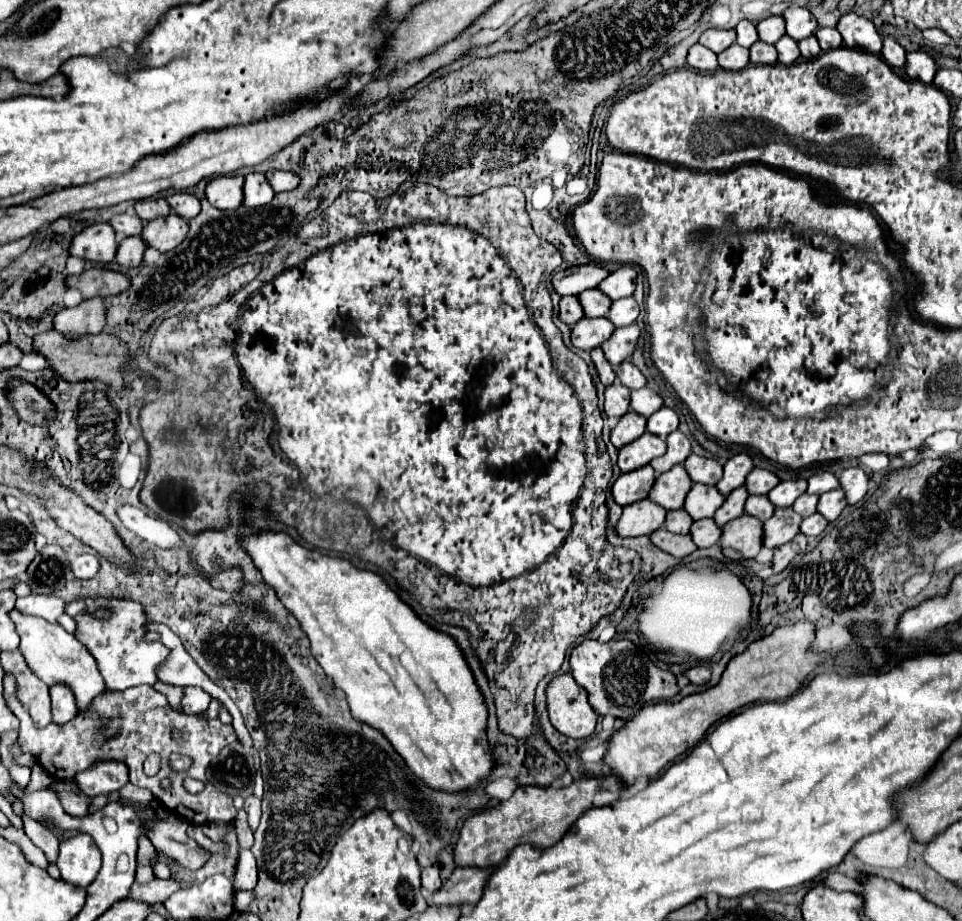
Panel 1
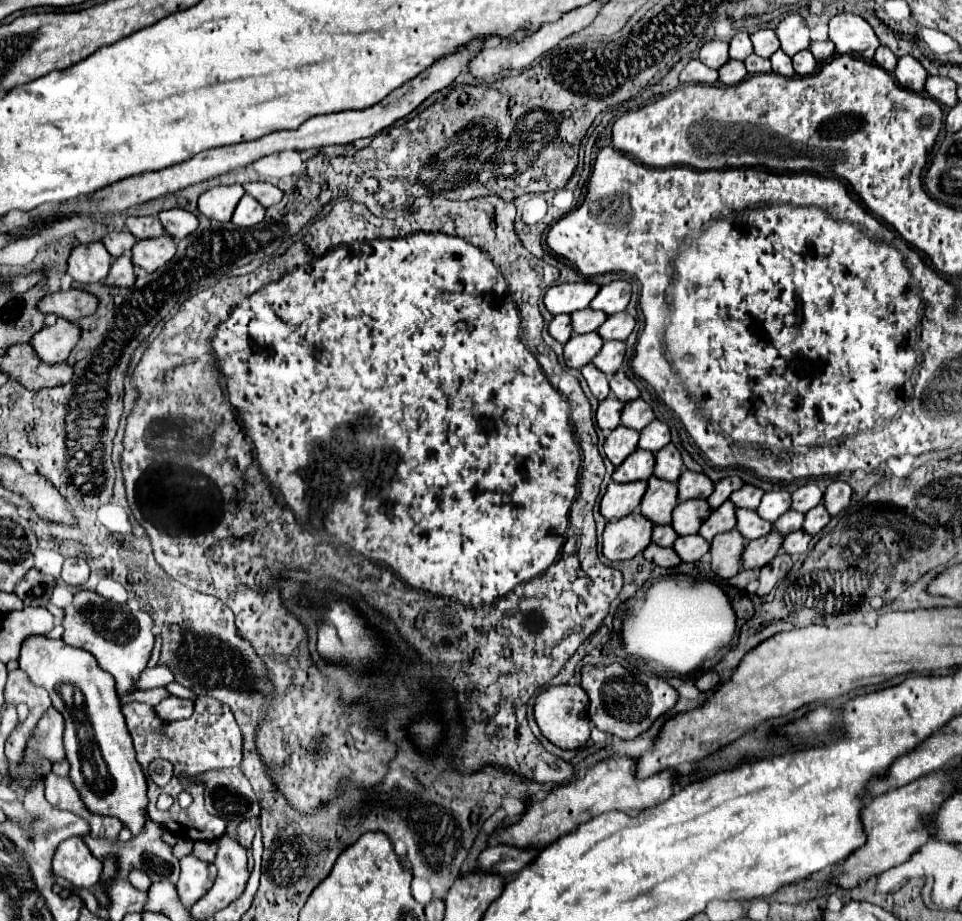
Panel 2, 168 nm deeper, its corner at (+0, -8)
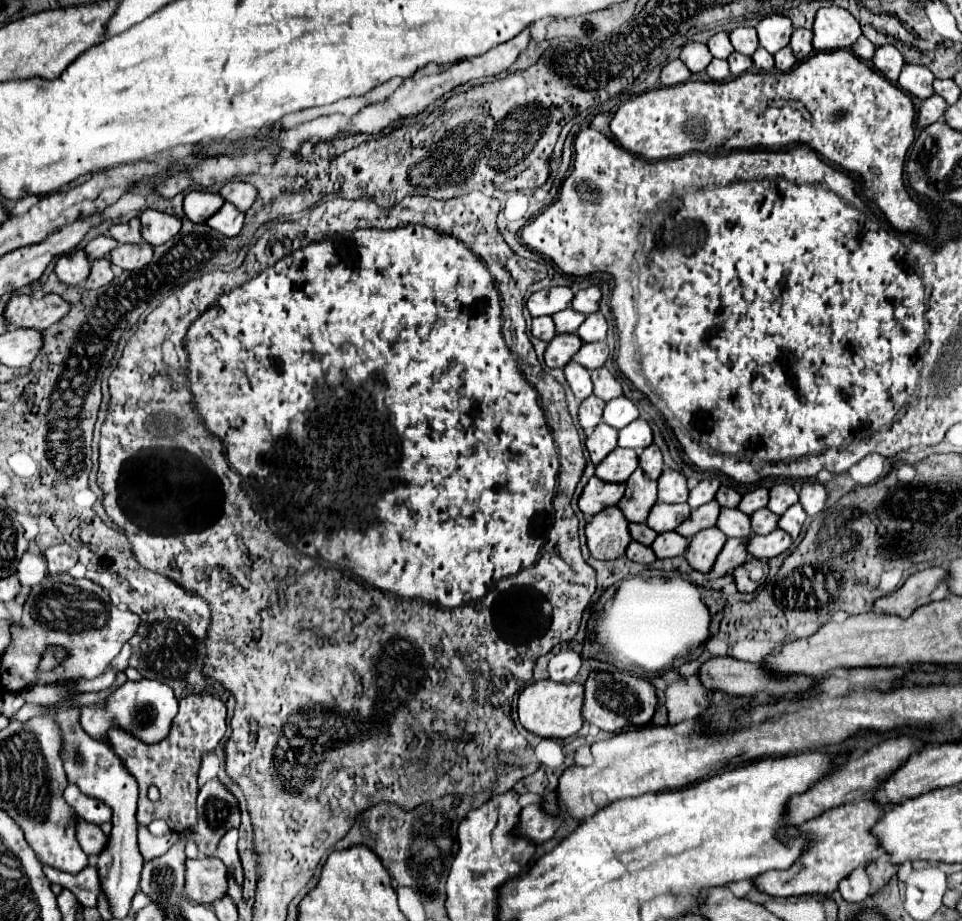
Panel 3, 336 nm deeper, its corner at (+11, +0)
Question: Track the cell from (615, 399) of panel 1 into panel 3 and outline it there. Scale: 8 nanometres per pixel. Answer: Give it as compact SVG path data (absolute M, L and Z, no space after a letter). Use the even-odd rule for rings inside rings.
M589 396L585 402L581 402L579 406L579 426L585 432L591 432L599 422L601 422L601 414L603 414L605 402L601 402L599 398Z

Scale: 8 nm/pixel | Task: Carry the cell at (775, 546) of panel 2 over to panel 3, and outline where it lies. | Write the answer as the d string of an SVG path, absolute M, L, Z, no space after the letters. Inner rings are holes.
M729 538L729 540L725 542L721 554L717 556L715 566L713 566L711 572L707 574L707 578L709 578L709 580L721 578L721 576L725 576L727 572L735 570L737 566L741 566L741 564L749 558L749 554L745 552L745 542L747 542L747 538L739 538L739 540L737 540L737 538Z

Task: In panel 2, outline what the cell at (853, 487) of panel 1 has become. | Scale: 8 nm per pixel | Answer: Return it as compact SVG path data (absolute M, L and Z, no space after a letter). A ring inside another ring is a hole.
M836 480L832 482L826 492L824 492L824 504L828 506L828 512L832 516L840 514L842 510L846 510L852 502L852 496L854 496L854 490L848 482L842 482L842 480Z

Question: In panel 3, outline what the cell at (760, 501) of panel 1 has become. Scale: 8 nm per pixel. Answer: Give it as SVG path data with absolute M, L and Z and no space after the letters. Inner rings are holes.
M721 508L721 514L717 518L717 528L727 538L747 538L751 534L749 516L741 514L737 508Z

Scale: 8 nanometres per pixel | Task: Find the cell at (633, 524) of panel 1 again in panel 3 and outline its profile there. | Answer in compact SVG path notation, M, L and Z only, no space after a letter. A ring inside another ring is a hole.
M615 506L595 514L585 526L591 556L597 560L615 560L623 556L631 542L627 526L629 522L625 522L625 516Z

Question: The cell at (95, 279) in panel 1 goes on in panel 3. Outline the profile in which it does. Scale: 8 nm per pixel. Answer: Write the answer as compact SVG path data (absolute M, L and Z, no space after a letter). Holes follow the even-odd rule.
M45 294L41 300L33 300L31 296L13 296L3 316L9 328L45 330L59 322L65 310L69 310L69 304L63 298L51 294Z

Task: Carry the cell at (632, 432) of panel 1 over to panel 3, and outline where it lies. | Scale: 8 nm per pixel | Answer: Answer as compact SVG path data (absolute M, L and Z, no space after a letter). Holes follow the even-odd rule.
M601 422L585 440L585 448L589 452L589 460L593 464L599 464L611 450L617 448L617 432Z

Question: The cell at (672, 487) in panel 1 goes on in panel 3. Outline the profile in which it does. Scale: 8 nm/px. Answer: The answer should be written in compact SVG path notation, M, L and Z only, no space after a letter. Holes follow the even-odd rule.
M637 468L629 476L629 482L625 482L625 494L617 502L617 508L621 508L623 516L629 522L645 522L655 502L657 502L657 484L649 482L649 478L641 474L641 468Z

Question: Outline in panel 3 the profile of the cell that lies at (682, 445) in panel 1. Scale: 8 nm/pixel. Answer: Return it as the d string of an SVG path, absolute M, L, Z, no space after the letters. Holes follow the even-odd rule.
M651 444L651 446L645 448L645 450L641 450L641 452L639 452L639 466L641 466L641 470L645 472L645 476L647 476L649 480L657 480L659 474L661 474L661 470L663 470L661 450L659 450L655 444Z

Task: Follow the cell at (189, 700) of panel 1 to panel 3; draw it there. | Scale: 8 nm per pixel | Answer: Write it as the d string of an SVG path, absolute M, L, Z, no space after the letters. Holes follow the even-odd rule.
M137 680L137 682L125 682L117 690L113 690L103 704L83 706L81 708L81 728L95 740L107 740L109 730L113 726L133 734L137 740L145 744L157 744L161 742L171 728L171 720L177 714L177 700L169 686L157 680Z

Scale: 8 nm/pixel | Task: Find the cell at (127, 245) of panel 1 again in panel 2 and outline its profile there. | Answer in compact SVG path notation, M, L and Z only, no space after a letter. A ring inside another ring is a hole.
M120 256L112 262L112 268L110 268L110 274L106 278L108 284L114 284L114 286L134 286L136 282L136 274L134 274L134 262L130 256Z

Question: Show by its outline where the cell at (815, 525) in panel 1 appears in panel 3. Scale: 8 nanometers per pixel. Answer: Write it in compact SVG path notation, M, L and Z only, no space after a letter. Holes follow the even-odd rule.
M773 530L773 534L767 536L751 536L747 542L747 552L753 558L769 560L783 554L789 546L791 546L791 538L787 534L781 534L781 530Z

